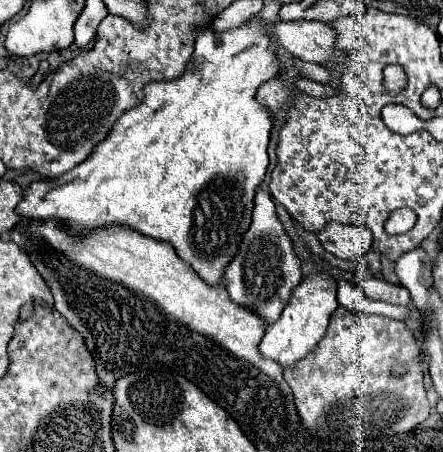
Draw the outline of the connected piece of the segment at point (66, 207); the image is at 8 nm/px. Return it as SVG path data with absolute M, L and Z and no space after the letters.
M252 17L244 27L224 33L208 29L198 33L184 75L172 81L146 83L142 87L142 103L120 115L108 137L92 151L92 157L76 165L64 177L42 179L30 185L28 195L24 195L18 205L20 215L32 219L56 217L74 233L112 223L128 225L148 237L170 241L178 255L188 261L206 283L220 283L226 265L238 251L242 229L246 233L250 227L254 195L268 167L266 149L270 143L272 113L258 103L256 91L262 83L282 73L278 47L272 43L264 19Z

